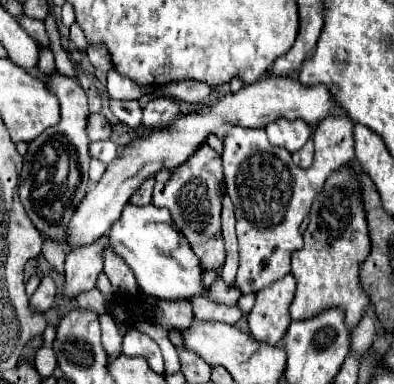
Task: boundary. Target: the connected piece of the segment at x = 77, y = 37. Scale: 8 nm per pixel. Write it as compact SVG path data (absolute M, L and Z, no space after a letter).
M77 23L71 25L71 41L73 41L81 51L87 49L87 39L85 39L85 35L83 35L83 29L81 29Z

